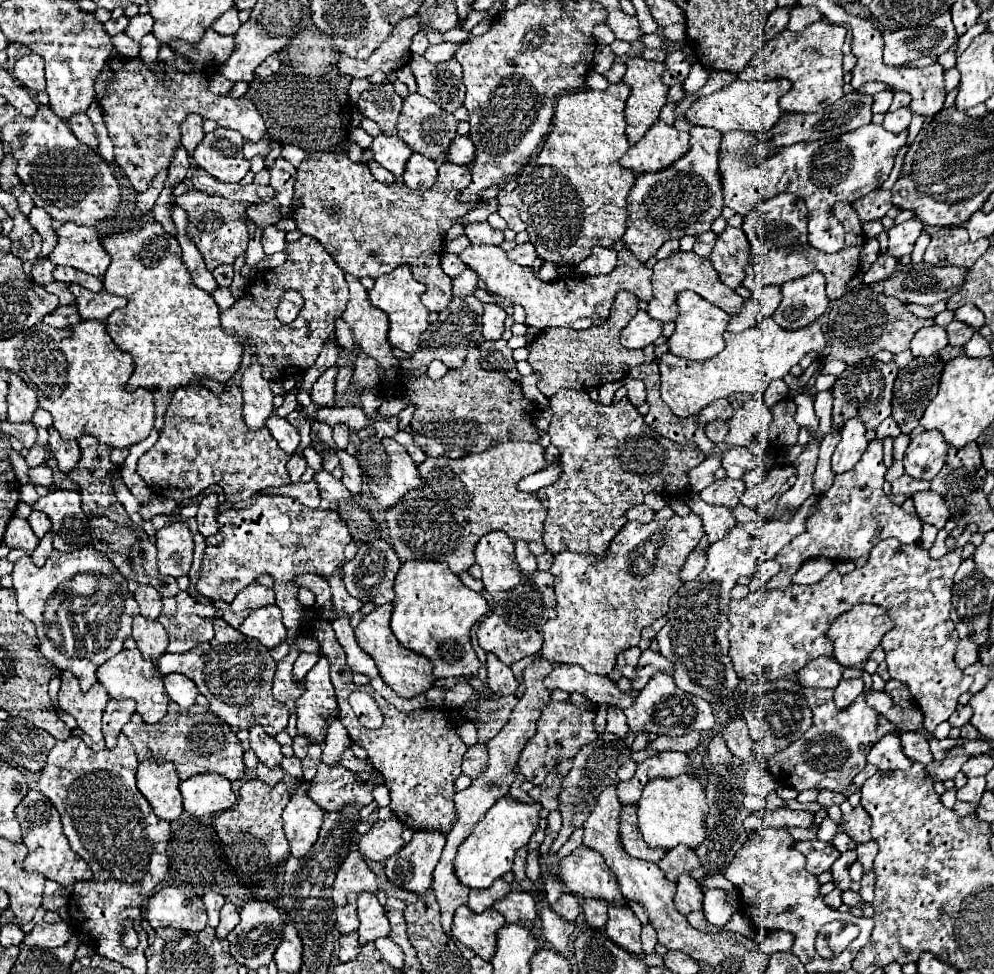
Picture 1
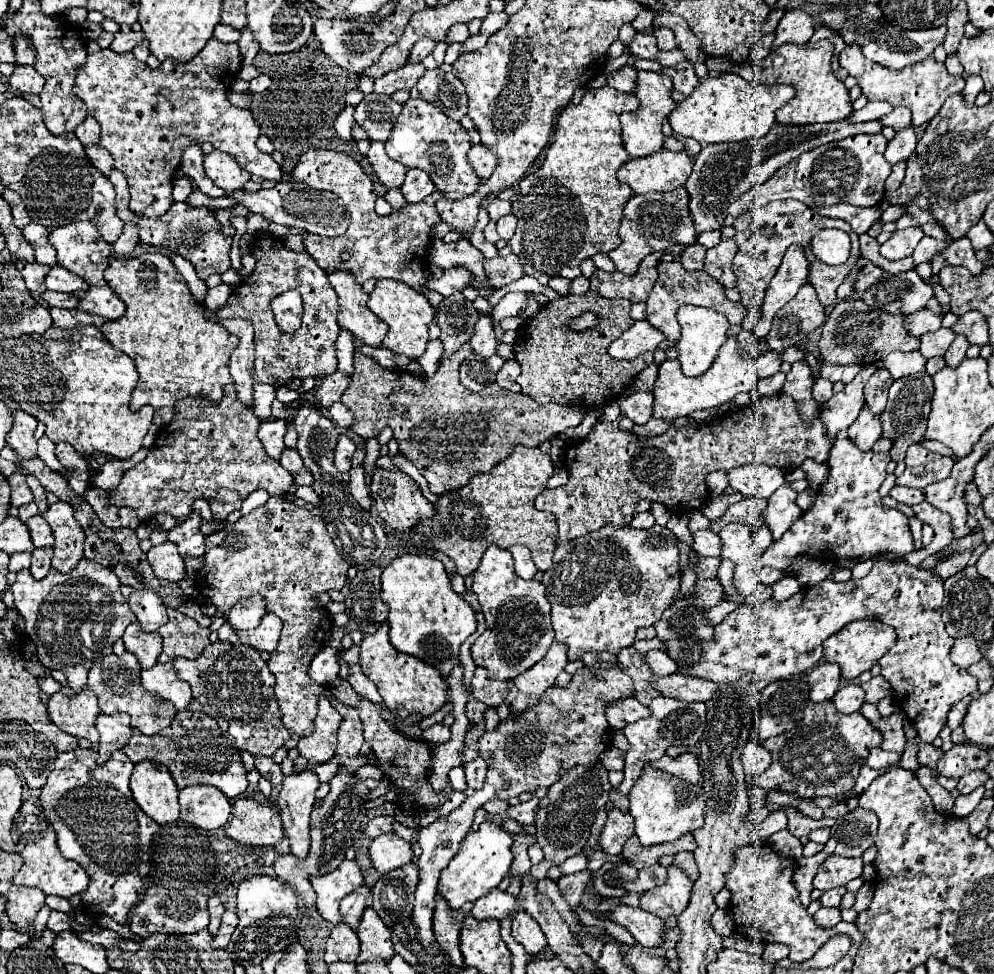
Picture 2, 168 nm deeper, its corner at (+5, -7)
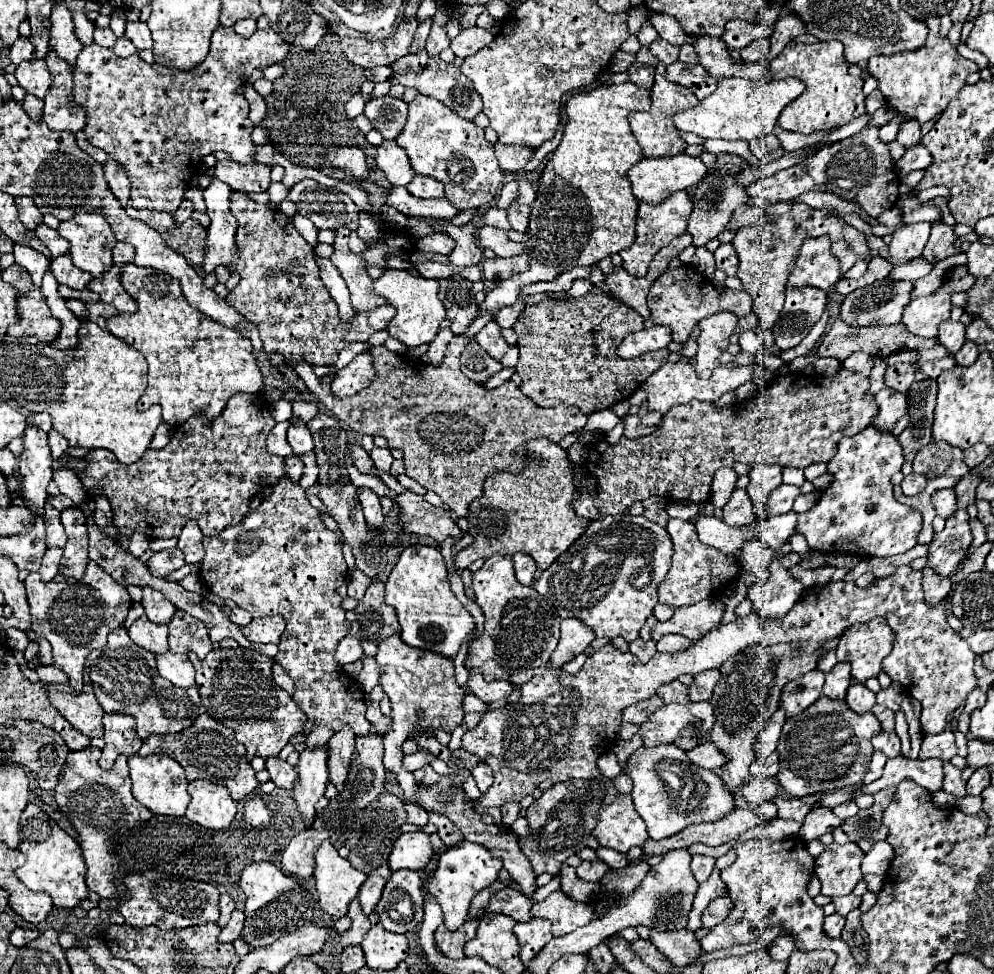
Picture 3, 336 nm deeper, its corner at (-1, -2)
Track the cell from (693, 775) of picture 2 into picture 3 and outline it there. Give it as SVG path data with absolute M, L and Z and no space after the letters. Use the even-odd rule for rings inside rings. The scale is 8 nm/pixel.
M705 742L705 744L699 744L695 746L693 750L687 752L689 760L701 768L707 768L707 770L717 770L723 766L725 758L719 756L719 752L715 750L715 746L711 746L711 742Z

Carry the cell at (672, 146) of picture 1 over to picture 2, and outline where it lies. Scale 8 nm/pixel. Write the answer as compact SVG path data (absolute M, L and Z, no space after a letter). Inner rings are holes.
M661 149L649 157L629 159L617 171L617 179L627 183L637 195L649 191L667 193L685 185L687 177L691 175L691 167L691 159L685 151L671 153Z

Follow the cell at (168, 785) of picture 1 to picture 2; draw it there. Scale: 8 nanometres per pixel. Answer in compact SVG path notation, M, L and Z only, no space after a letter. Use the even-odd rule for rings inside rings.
M141 761L135 765L129 781L135 803L159 825L179 819L179 801L171 773L155 761Z

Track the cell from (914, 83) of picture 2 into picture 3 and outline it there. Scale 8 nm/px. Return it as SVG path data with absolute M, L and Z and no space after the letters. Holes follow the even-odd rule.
M929 18L927 26L931 34L923 48L891 56L873 56L867 60L867 70L879 82L877 88L887 98L889 106L903 114L913 114L921 124L937 118L959 88L965 86L965 78L971 72L977 72L977 64L973 60L963 58L949 38L941 38L937 34L939 18Z

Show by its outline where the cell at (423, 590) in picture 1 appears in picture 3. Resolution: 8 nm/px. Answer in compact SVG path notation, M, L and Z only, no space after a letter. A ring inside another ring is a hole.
M407 546L401 552L393 572L389 574L385 582L385 602L393 606L397 612L397 618L401 624L401 640L413 648L421 648L421 650L429 650L435 654L443 654L447 658L455 658L461 644L475 630L473 616L467 612L467 608L457 600L457 596L449 588L447 564L445 564L443 554L435 546Z

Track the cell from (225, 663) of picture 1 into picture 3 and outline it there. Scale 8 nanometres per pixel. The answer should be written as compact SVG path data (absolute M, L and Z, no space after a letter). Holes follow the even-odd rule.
M213 648L203 660L189 654L197 670L197 688L205 710L223 726L235 730L235 738L247 748L247 760L253 756L277 756L283 746L305 728L307 716L291 696L273 682L273 658L247 648Z

